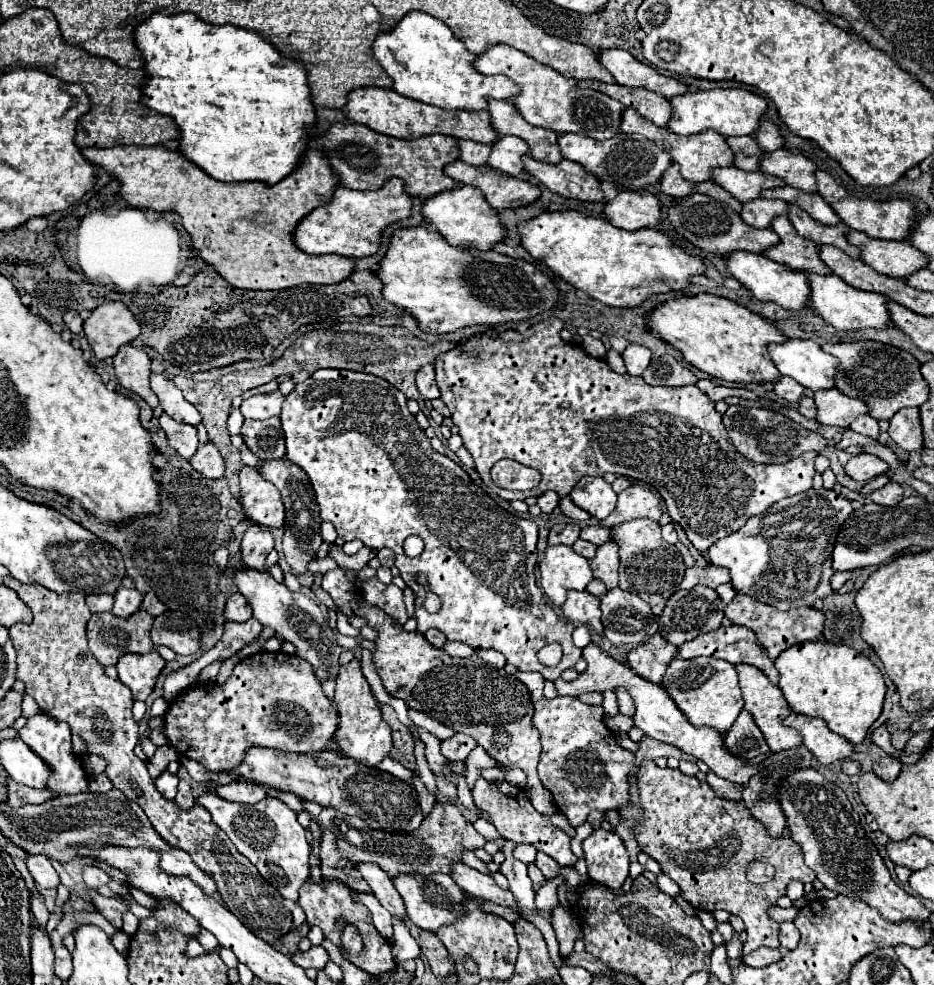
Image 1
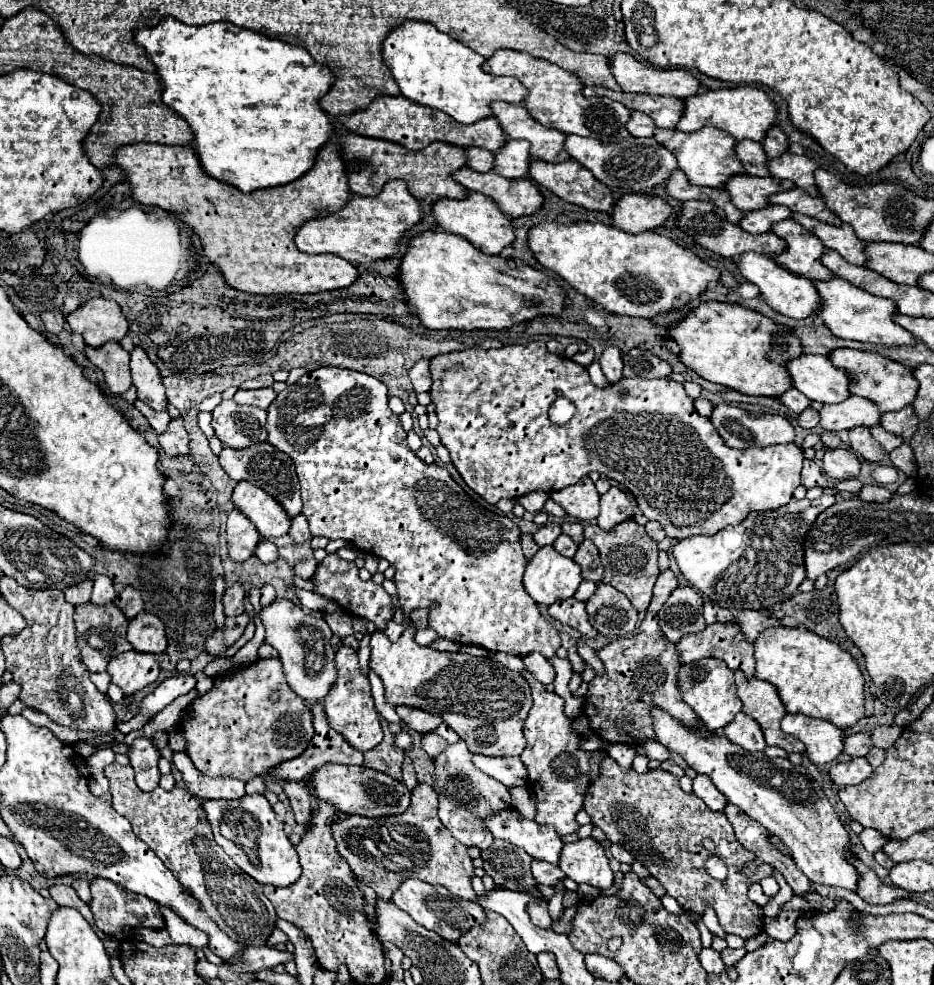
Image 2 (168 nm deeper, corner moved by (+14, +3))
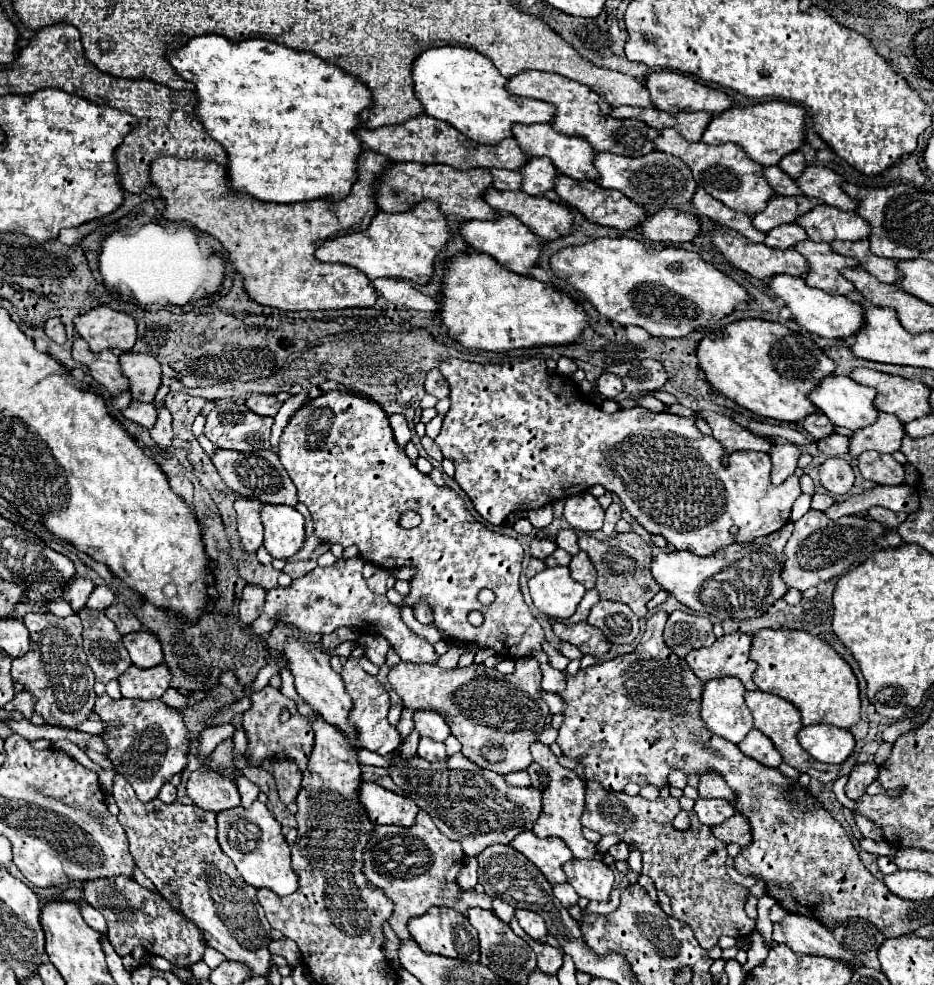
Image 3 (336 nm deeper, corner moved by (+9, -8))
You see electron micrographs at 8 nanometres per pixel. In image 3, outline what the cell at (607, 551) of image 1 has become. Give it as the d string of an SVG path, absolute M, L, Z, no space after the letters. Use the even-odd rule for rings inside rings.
M580 552L580 554L576 554L576 556L572 558L572 562L570 562L570 574L572 574L572 578L574 578L576 582L580 582L586 590L594 588L596 570L594 570L590 558L588 558L584 552Z

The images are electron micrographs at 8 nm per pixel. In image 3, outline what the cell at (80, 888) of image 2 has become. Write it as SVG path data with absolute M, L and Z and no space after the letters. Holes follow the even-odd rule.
M80 900L78 904L80 904L82 918L86 920L86 924L92 926L94 930L98 930L98 932L106 932L106 920L104 920L104 916L98 910L94 910L94 906L90 906L86 900Z

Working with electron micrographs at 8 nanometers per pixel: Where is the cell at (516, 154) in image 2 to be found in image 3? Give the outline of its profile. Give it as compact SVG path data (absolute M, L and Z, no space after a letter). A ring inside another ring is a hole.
M530 158L518 172L522 176L522 190L532 196L542 196L550 190L554 176L558 174L548 158Z

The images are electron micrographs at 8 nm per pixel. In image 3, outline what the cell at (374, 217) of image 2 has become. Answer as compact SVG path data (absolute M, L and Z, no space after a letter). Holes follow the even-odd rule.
M422 200L406 212L378 212L366 230L326 240L314 256L320 262L340 262L354 266L368 278L402 278L426 284L432 276L434 258L446 244L448 236L446 218L438 210L438 204L432 200Z

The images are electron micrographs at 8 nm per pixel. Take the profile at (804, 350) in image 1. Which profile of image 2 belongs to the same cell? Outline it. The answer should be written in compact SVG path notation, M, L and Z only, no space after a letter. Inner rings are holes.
M801 355L787 363L793 385L811 401L833 405L849 399L849 375L835 367L829 357Z

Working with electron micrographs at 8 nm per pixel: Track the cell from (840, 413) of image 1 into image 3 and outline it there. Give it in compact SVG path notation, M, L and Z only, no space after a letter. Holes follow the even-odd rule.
M880 412L876 422L854 430L850 440L850 452L858 456L864 450L880 450L880 452L896 452L900 448L900 442L904 438L904 426L894 414Z

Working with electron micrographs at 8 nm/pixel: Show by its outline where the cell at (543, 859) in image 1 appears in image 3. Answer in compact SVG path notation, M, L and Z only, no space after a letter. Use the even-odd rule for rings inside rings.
M564 882L564 884L554 884L552 890L554 890L554 896L556 896L556 898L562 902L562 906L566 906L566 908L578 902L578 894L574 892L574 888L572 888L568 882Z

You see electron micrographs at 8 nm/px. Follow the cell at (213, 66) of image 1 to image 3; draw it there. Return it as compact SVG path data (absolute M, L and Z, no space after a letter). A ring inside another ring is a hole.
M208 34L208 36L196 36L190 38L182 48L170 52L168 62L174 66L174 70L186 80L192 82L196 88L196 116L198 120L204 124L204 130L222 144L222 148L228 154L228 188L236 190L238 194L246 194L252 198L258 198L262 202L278 202L278 204L288 204L288 202L302 202L302 200L314 200L314 198L332 198L332 200L340 200L348 194L348 190L352 188L354 180L356 180L356 158L360 154L360 144L354 136L354 130L358 128L358 114L370 106L370 92L366 86L362 86L362 82L358 82L358 78L342 72L340 68L334 68L330 64L326 64L324 60L320 60L318 56L310 54L310 52L300 52L300 50L292 50L286 48L282 44L270 42L266 38L248 38L242 42L230 42L226 36L218 36L218 34Z

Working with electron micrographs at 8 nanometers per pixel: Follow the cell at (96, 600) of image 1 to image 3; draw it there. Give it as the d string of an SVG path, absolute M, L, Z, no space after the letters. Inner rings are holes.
M74 578L74 582L70 582L70 586L64 592L64 600L72 606L74 612L80 612L86 606L86 600L92 594L92 590L94 590L92 580Z

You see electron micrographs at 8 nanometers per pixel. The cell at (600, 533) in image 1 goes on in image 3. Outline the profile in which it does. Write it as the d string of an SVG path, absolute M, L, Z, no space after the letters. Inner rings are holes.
M568 528L568 530L560 530L560 532L558 532L558 536L556 536L556 544L558 544L560 548L564 548L566 552L570 552L572 556L580 552L578 536L576 536L576 532L574 532L574 530L570 530L570 528Z

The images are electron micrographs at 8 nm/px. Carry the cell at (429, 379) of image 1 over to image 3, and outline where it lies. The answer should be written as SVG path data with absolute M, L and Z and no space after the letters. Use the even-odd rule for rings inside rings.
M434 368L434 370L430 370L430 372L426 374L426 392L432 394L432 396L436 396L438 400L442 400L442 398L448 396L446 380L442 378L442 374L440 374L438 368Z

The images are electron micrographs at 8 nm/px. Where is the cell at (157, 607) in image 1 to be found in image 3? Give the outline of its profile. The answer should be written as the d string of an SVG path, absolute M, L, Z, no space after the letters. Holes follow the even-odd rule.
M114 604L106 610L106 616L116 624L118 632L124 636L124 634L130 634L130 632L138 632L142 628L140 620L124 606L124 604Z

